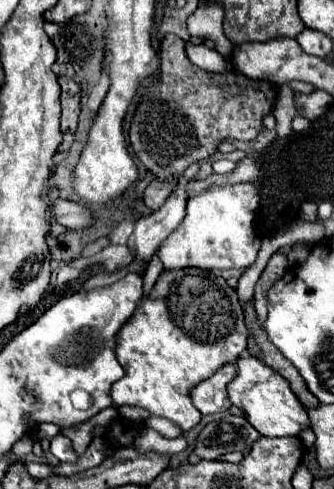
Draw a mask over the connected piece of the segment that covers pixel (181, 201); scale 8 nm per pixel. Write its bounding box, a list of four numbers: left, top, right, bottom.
[129,178,189,262]

